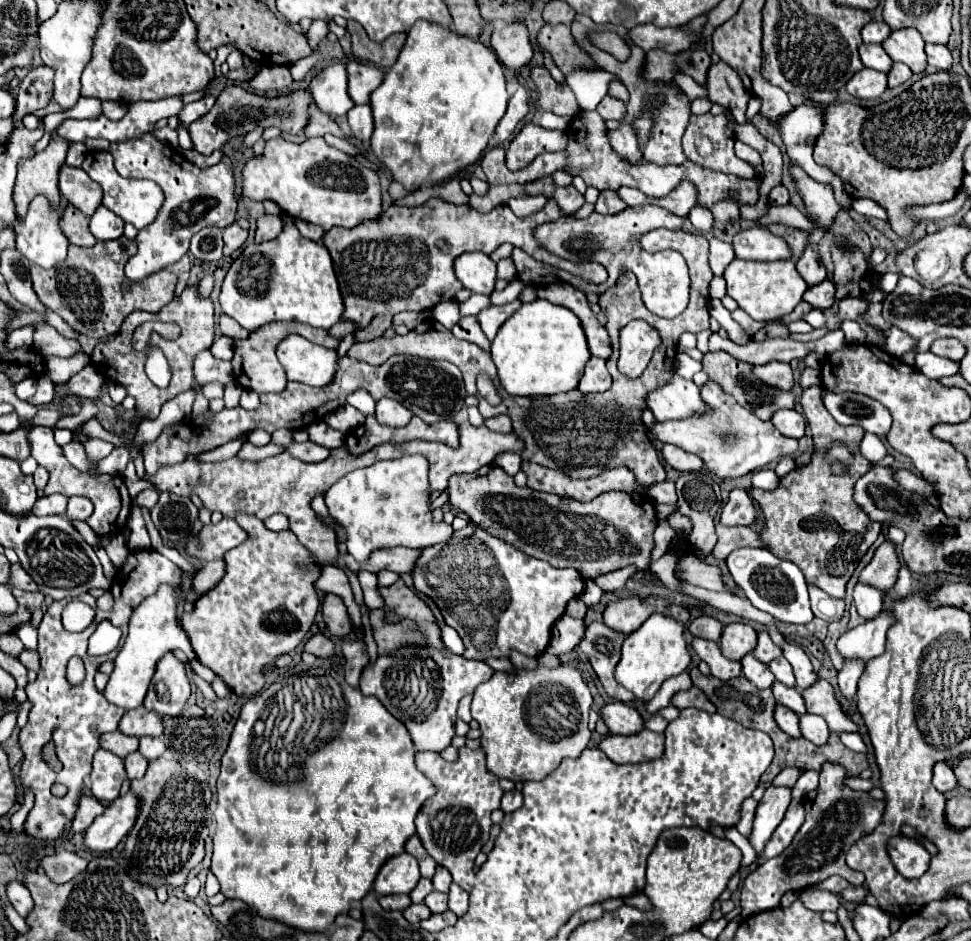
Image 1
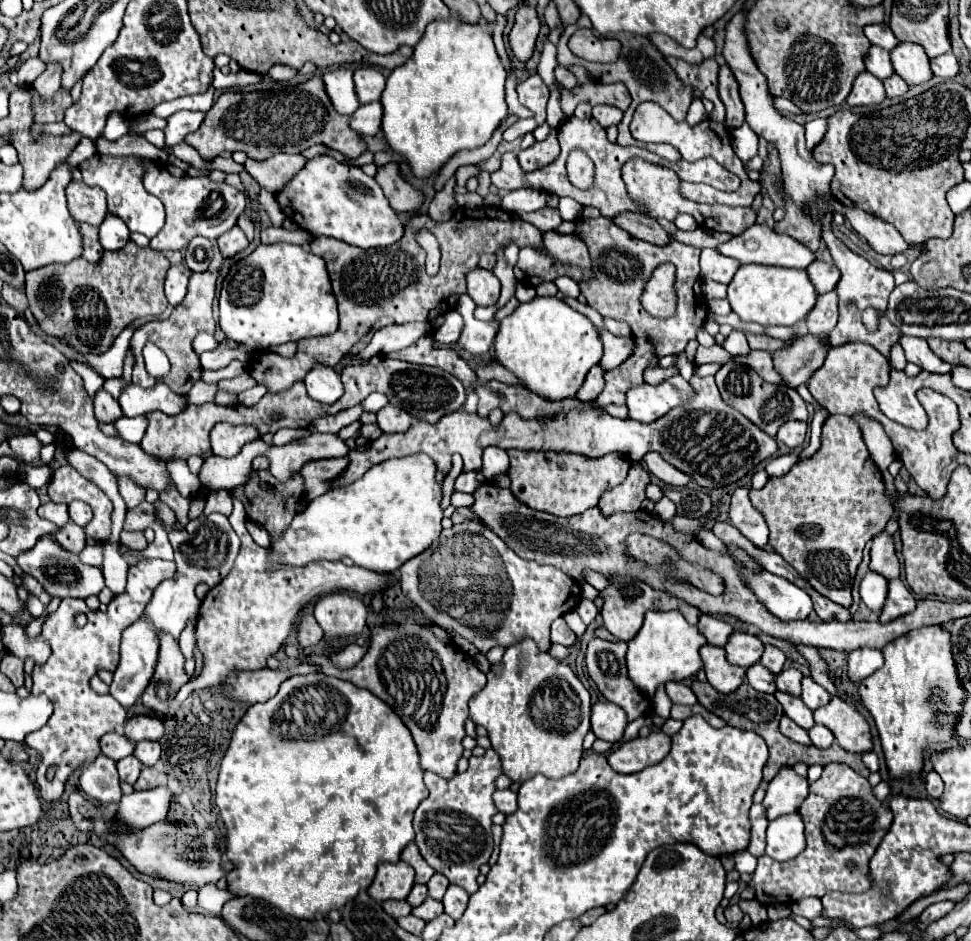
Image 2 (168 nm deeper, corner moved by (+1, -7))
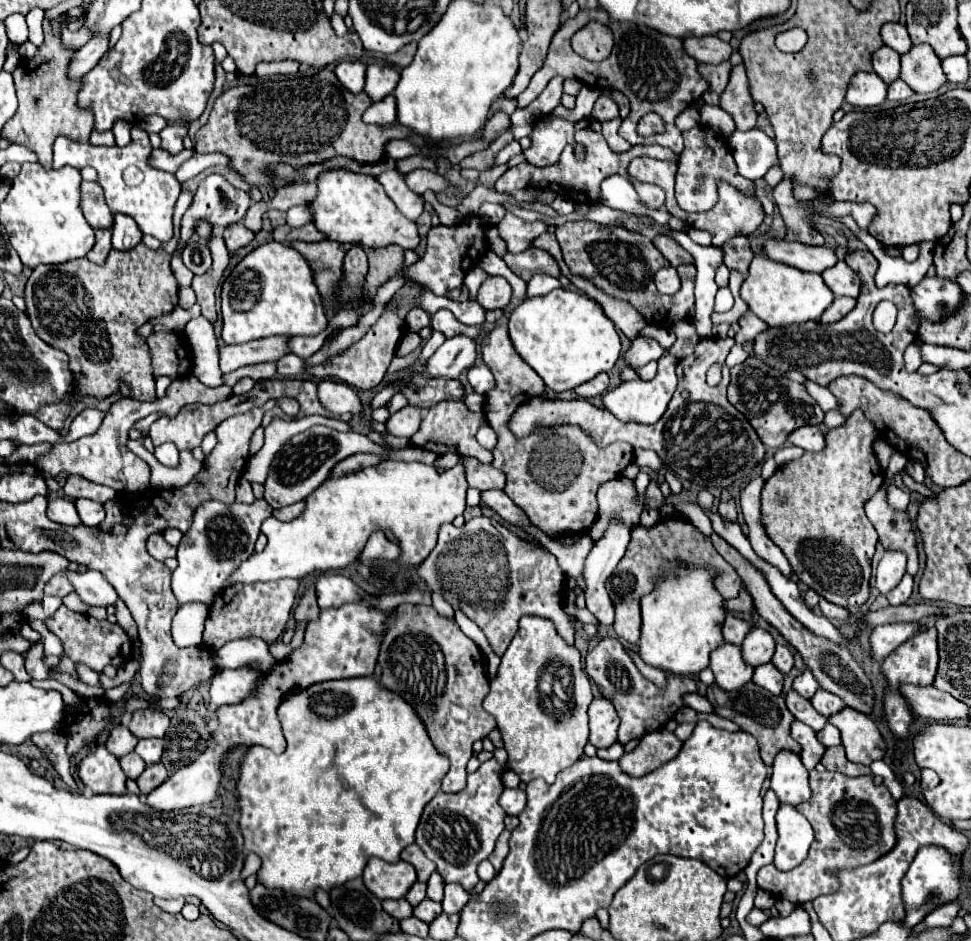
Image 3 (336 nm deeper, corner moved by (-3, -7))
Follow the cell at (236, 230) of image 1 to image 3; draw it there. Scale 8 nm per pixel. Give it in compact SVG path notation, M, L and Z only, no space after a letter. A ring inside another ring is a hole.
M241 222L237 224L231 224L223 230L223 238L225 238L225 244L227 244L227 250L229 252L235 252L243 246L247 246L251 240L253 240L253 232L249 228L245 228Z

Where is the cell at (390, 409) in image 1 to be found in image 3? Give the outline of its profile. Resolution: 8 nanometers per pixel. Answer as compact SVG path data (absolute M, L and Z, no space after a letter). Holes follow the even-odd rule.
M405 406L399 412L391 414L389 420L385 422L387 432L393 436L405 436L411 438L421 424L421 410L415 406Z

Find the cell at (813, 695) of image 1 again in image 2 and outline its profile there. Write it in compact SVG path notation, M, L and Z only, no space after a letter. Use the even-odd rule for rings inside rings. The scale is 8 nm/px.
M831 696L827 706L815 710L815 722L827 726L841 748L853 754L865 754L873 750L871 730L867 720L839 696Z

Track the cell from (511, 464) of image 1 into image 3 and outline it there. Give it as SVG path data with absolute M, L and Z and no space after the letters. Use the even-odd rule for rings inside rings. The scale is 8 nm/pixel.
M483 426L483 428L477 432L477 440L479 440L487 450L493 450L495 444L497 444L497 434L493 432L491 426Z

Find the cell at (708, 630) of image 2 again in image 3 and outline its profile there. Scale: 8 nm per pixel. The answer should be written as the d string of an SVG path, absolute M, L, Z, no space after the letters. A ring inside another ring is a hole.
M727 614L725 622L721 624L721 634L723 634L723 640L725 640L725 642L739 646L739 644L743 642L745 634L749 632L749 628L751 628L749 622L745 622L745 620L737 618L737 616Z

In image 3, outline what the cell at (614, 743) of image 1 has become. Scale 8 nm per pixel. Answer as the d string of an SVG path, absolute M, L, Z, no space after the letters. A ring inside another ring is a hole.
M655 730L641 738L635 750L619 758L619 766L629 776L645 776L651 770L659 768L667 760L675 758L681 748L681 742L669 730Z

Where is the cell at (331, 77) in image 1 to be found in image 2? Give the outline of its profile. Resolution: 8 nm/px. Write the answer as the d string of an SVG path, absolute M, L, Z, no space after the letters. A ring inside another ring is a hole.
M337 68L323 74L323 82L327 88L327 94L339 114L353 114L361 104L355 96L355 84L353 84L353 70L351 68Z

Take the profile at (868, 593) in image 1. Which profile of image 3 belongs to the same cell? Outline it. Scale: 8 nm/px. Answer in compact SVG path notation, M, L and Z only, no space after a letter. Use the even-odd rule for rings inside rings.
M885 552L877 566L877 590L881 594L889 594L905 574L905 556L903 552Z

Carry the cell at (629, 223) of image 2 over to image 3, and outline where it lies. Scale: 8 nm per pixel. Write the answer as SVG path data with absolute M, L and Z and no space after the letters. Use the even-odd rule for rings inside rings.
M655 236L653 238L653 244L655 248L673 264L673 266L679 266L679 264L691 264L691 254L689 252L683 252L683 248L673 240L673 238L667 238L667 236Z

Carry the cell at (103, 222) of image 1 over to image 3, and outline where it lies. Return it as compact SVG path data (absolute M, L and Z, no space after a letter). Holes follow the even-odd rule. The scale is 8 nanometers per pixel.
M115 214L113 216L113 248L115 250L129 250L135 248L141 242L141 232L139 226L135 224L135 220L131 220L131 216L123 216L123 214Z

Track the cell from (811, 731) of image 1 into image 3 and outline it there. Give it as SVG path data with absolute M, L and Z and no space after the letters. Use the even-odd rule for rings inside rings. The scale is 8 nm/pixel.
M827 724L823 730L819 730L819 732L817 732L817 738L819 738L819 742L821 742L823 746L839 746L839 744L841 744L841 734L839 734L839 730L837 730L835 726L831 726L831 724Z

